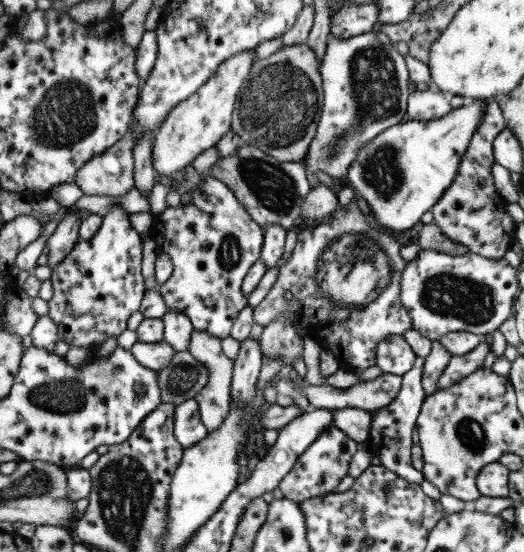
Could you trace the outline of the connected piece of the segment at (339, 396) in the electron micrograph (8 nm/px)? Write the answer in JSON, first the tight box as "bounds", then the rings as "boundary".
{"bounds":[288,373,402,411],"boundary":[[[381,373],[371,381],[361,381],[345,388],[311,385],[300,378],[288,381],[313,408],[335,411],[342,408],[358,408],[374,411],[387,406],[393,400],[400,388],[402,376]]]}

